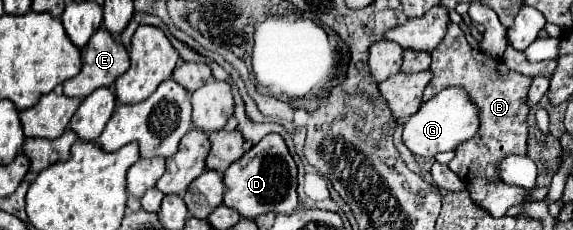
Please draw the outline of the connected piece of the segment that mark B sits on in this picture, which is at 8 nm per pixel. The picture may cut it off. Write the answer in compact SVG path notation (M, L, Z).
M453 22L447 24L447 34L441 44L431 52L431 60L433 62L429 70L433 72L433 78L423 92L423 102L431 100L437 92L449 86L459 86L479 108L479 132L471 140L465 140L455 148L455 158L449 162L449 168L467 180L475 176L497 180L499 158L503 158L505 154L517 154L517 146L527 144L525 122L529 114L527 90L531 78L509 70L501 60L491 58L481 50L473 50L465 40L463 30Z

